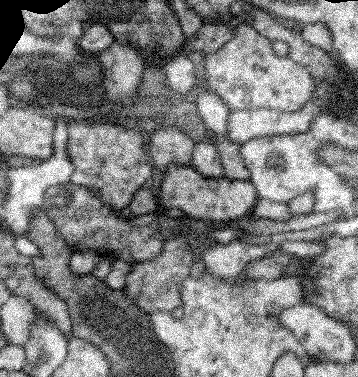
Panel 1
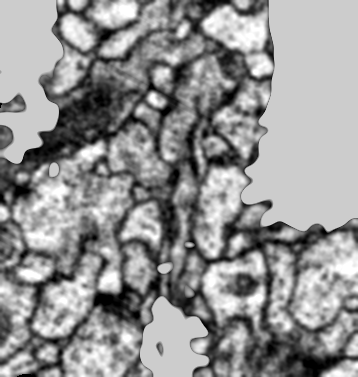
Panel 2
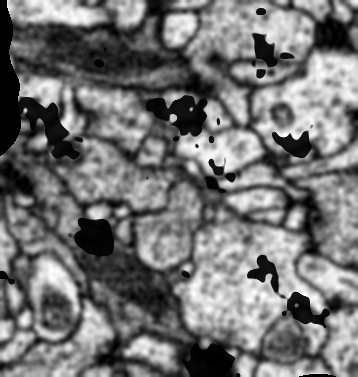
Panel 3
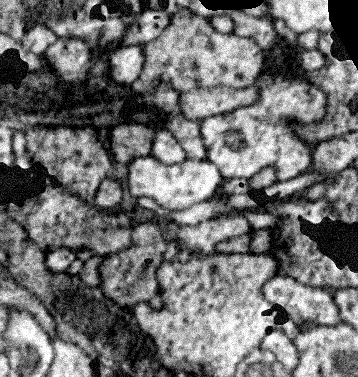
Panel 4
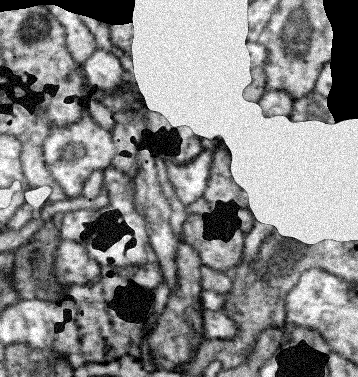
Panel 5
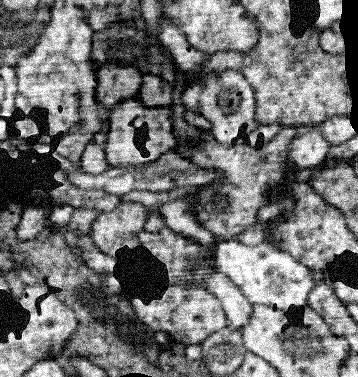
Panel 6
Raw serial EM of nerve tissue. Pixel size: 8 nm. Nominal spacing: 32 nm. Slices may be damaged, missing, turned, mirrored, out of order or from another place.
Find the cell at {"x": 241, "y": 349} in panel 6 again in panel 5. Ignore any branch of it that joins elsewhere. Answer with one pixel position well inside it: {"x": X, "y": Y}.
{"x": 317, "y": 115}

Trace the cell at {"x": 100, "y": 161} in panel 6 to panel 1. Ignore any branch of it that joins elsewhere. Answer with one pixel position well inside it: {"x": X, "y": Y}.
{"x": 144, "y": 203}

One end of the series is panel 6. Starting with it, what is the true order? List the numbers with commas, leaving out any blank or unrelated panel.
6, 5, 2, 1, 4, 3

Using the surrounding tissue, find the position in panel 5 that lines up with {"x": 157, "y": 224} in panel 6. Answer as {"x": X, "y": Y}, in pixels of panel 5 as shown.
{"x": 202, "y": 203}

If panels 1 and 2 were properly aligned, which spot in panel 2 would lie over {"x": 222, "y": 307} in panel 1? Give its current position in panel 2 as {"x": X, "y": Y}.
{"x": 102, "y": 213}

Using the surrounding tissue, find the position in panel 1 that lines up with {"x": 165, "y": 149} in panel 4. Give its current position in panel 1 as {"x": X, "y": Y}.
{"x": 207, "y": 164}

